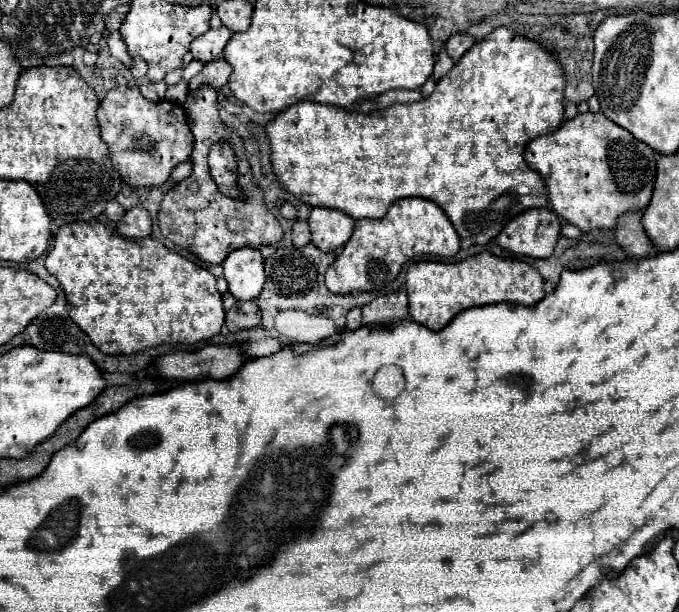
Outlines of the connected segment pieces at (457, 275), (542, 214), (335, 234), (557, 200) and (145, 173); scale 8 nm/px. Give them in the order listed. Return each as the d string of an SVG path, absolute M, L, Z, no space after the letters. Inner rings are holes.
M480 253L468 257L460 263L440 263L440 261L420 261L408 267L406 275L409 316L416 323L440 331L446 327L460 311L490 305L490 303L518 303L536 305L544 293L544 279L540 273L524 261L504 259L492 253Z
M528 209L516 215L498 235L498 245L510 253L548 259L560 237L560 217L548 209Z
M314 207L308 223L312 229L312 243L316 243L316 247L324 247L324 251L342 247L354 231L354 219L338 209Z
M578 113L574 119L564 121L554 133L532 139L526 147L524 157L528 165L544 177L552 209L582 231L614 229L618 217L624 211L646 209L652 199L658 153L640 143L620 125L612 123L608 117L604 117L604 113Z
M120 85L120 87L108 91L106 99L98 107L98 125L100 125L102 141L108 145L112 163L120 171L124 183L136 185L136 187L146 187L146 185L160 187L168 181L170 171L178 163L184 163L190 157L192 147L194 147L194 137L192 137L192 131L190 131L186 118L184 108L180 107L178 103L170 103L170 101L152 103L142 97L138 87Z

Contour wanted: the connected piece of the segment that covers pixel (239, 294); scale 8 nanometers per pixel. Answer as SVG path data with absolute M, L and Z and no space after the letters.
M246 247L232 251L222 263L224 277L230 293L238 301L252 301L262 293L264 285L264 259L258 249Z

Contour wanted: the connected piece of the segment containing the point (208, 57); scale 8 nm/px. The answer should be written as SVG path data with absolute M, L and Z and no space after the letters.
M228 27L210 29L190 45L190 53L194 55L194 59L198 59L202 63L220 59L230 37L232 37L232 31Z

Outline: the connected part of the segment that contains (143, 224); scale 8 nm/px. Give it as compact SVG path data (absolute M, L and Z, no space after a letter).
M132 207L120 221L118 231L124 237L148 237L152 233L152 219L144 207Z

